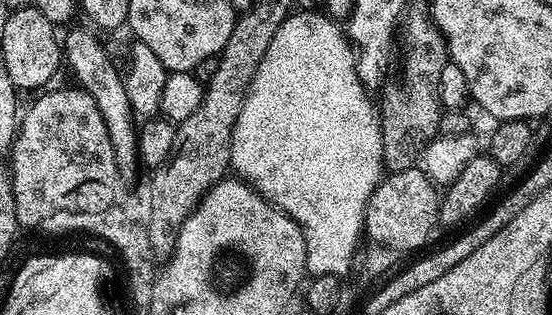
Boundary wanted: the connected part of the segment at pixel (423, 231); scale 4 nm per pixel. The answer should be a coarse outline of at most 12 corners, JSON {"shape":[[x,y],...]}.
{"shape":[[422,167],[384,175],[366,239],[418,253],[439,224],[440,189]]}

